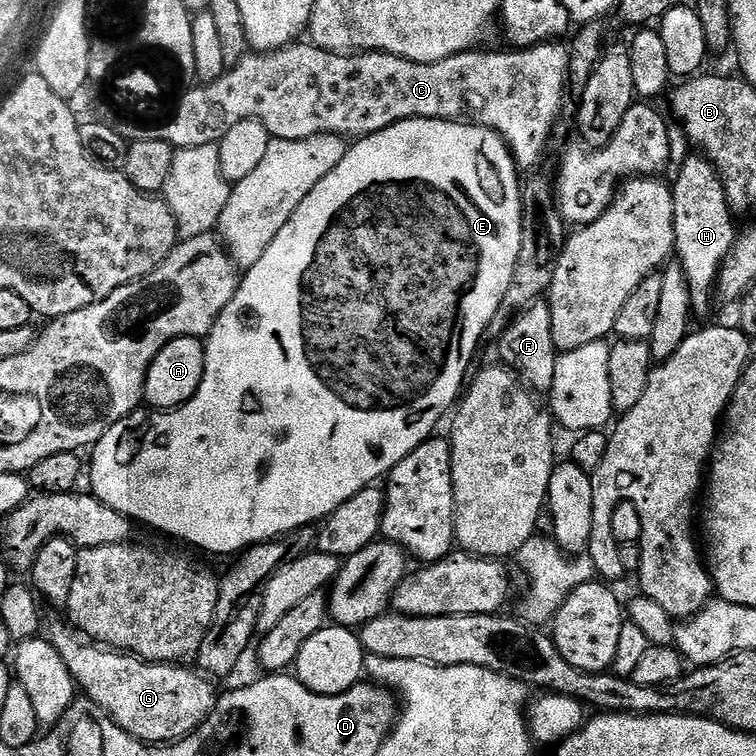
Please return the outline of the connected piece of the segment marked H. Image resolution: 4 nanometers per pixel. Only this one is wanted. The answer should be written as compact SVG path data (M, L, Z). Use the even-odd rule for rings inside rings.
M695 155L685 158L676 181L671 181L670 187L674 198L674 252L683 266L686 282L690 282L693 313L700 317L712 308L712 296L714 300L720 268L732 253L732 247L736 245L738 227L732 221L734 213L728 204L718 170L709 162L707 156Z

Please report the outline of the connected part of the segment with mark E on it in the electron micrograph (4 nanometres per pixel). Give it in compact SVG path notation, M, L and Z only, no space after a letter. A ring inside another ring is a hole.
M415 116L413 120L403 120L394 126L386 126L386 130L378 130L374 134L357 139L349 147L342 162L338 162L338 166L334 170L330 170L330 174L326 174L326 178L322 178L322 182L318 182L318 186L314 186L314 190L310 190L310 194L306 194L306 198L302 198L302 206L298 206L298 210L294 210L294 214L290 214L290 222L286 222L286 226L282 226L282 230L278 230L274 242L270 242L270 246L266 246L266 254L262 254L262 258L258 258L258 262L254 262L254 266L243 273L240 289L234 294L230 306L226 306L226 310L222 310L218 322L206 337L204 381L194 394L194 398L190 398L190 402L186 402L180 408L132 412L114 426L110 426L110 430L106 430L106 434L91 449L91 491L103 504L108 504L114 510L118 510L137 525L149 524L150 527L157 528L158 531L165 532L168 536L177 536L178 539L185 540L186 543L193 544L194 547L201 548L204 552L213 552L216 556L228 556L231 552L240 554L255 545L266 544L277 538L299 533L312 526L312 523L315 525L317 522L327 520L331 512L338 510L338 506L342 506L342 502L354 498L354 494L358 494L358 490L383 481L392 468L398 466L398 462L402 462L402 458L406 458L406 454L413 452L419 444L423 444L435 433L432 431L439 426L440 419L448 411L449 415L453 411L454 405L461 399L462 389L469 379L468 367L471 366L472 359L476 356L476 347L479 346L480 339L485 339L494 314L498 314L498 306L502 306L502 298L506 298L506 290L510 290L510 282L514 278L514 266L518 262L518 250L522 250L522 230L524 229L522 177L519 176L521 173L518 171L517 162L512 156L512 150L508 147L507 140L499 136L494 129L485 128L482 124L460 123L459 119L431 120Z

